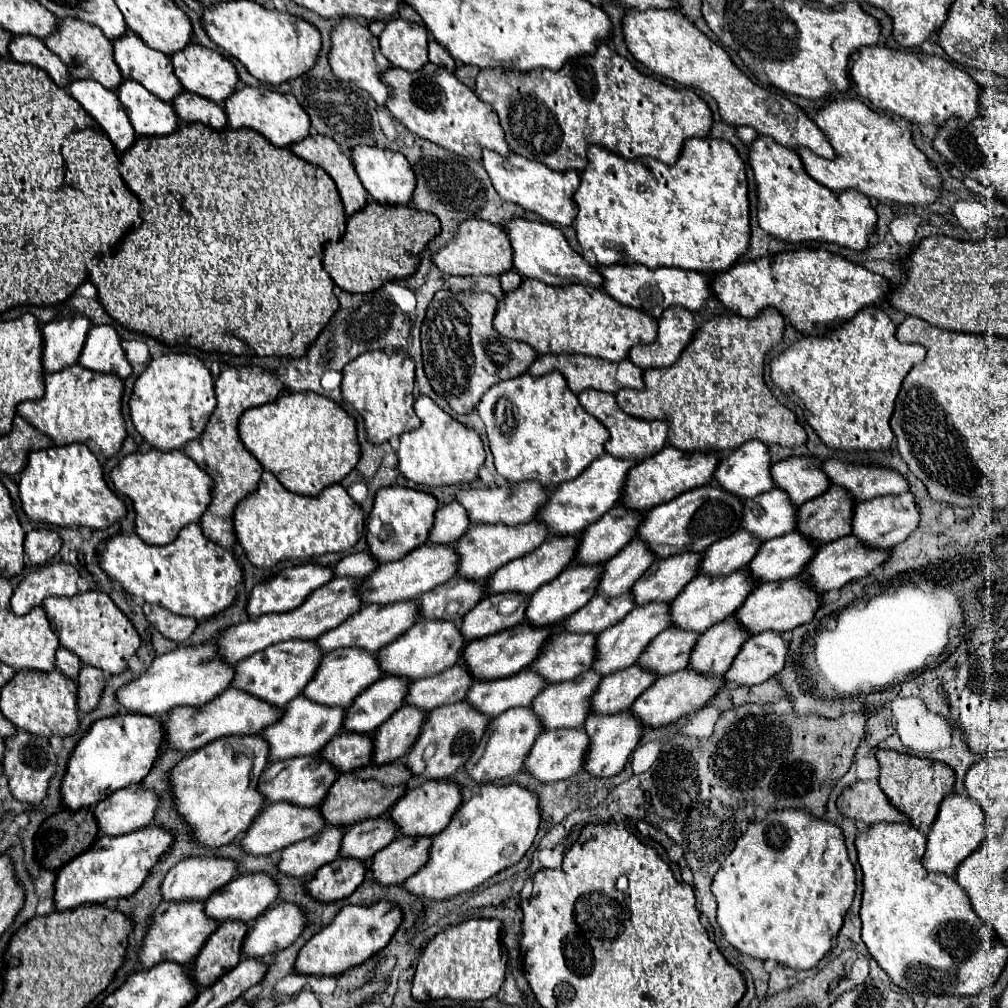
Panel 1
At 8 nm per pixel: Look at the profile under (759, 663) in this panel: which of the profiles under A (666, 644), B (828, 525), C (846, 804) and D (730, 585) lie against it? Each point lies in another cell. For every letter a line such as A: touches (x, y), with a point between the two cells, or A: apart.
A: apart
B: apart
C: apart
D: apart

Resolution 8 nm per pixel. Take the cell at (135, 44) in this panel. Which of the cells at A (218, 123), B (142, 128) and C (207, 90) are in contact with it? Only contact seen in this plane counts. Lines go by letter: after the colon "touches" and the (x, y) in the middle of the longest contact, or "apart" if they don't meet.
A: touches (176, 95)
B: touches (148, 89)
C: touches (175, 74)

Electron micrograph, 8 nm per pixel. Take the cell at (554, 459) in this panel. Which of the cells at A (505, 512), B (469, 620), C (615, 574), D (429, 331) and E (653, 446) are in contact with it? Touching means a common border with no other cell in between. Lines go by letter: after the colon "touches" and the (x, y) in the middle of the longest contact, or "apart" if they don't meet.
A: touches (531, 480)
B: apart
C: apart
D: touches (496, 383)
E: touches (597, 419)

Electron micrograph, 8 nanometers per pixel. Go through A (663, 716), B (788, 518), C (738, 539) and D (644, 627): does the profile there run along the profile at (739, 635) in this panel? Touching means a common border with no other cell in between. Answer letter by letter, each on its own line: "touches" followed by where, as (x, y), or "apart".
A: touches (704, 673)
B: apart
C: apart
D: apart

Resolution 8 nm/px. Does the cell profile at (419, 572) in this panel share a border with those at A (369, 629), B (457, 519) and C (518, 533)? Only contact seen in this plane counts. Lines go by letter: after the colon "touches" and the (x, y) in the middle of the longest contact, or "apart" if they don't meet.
A: touches (392, 603)
B: touches (441, 542)
C: touches (457, 557)

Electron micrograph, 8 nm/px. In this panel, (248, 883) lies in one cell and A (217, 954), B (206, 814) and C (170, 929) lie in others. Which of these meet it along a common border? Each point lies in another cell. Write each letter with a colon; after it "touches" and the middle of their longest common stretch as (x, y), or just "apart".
A: touches (235, 920)
B: apart
C: touches (209, 916)

